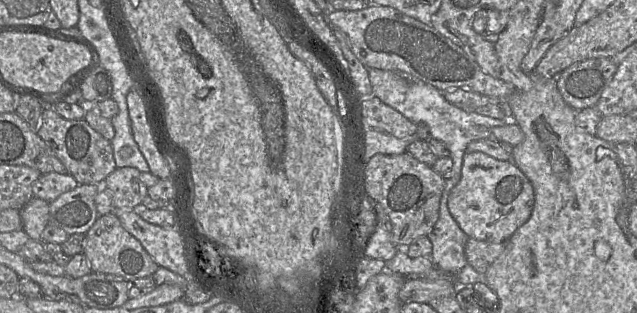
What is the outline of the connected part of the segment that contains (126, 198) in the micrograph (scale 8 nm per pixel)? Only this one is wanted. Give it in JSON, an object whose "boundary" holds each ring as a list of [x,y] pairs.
{"boundary":[[[134,167],[116,168],[104,180],[102,187],[112,191],[113,209],[133,209],[148,196],[148,187],[140,180]]]}

